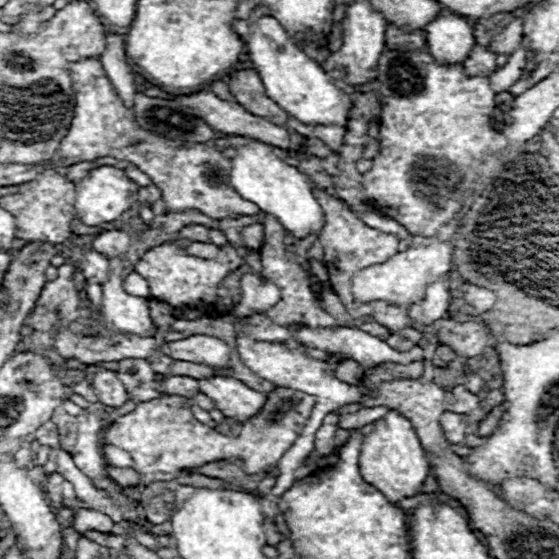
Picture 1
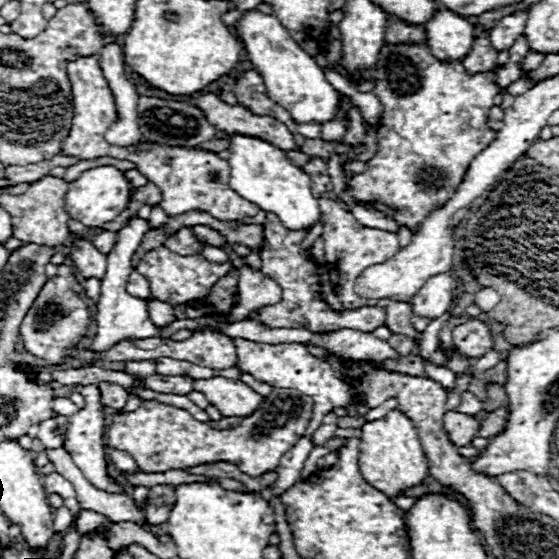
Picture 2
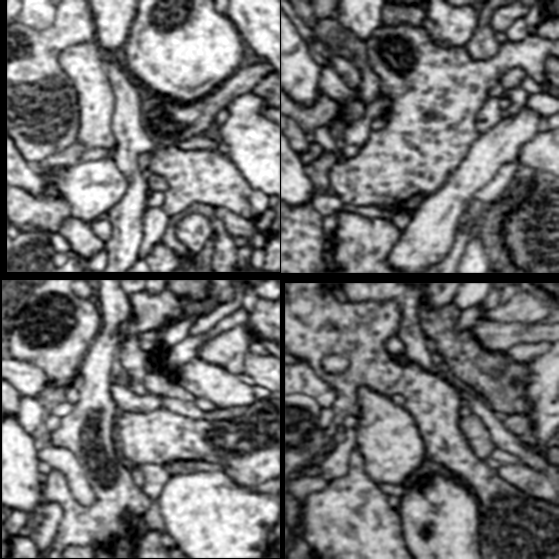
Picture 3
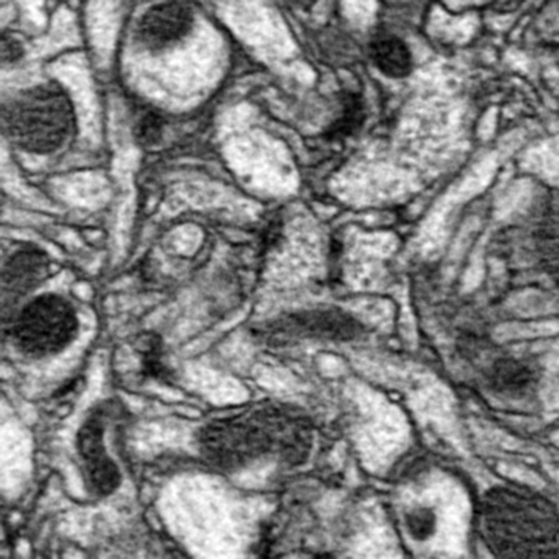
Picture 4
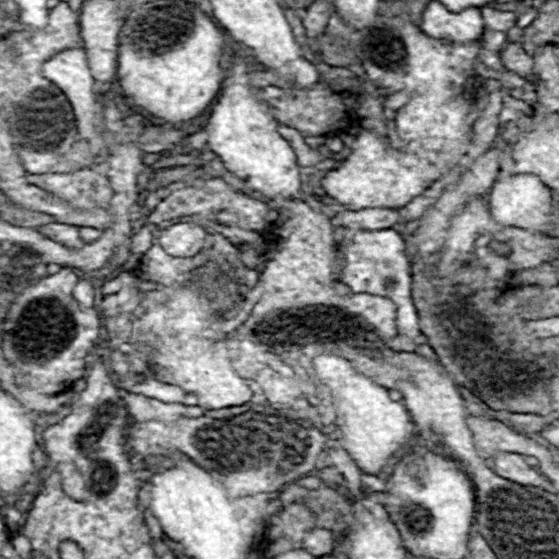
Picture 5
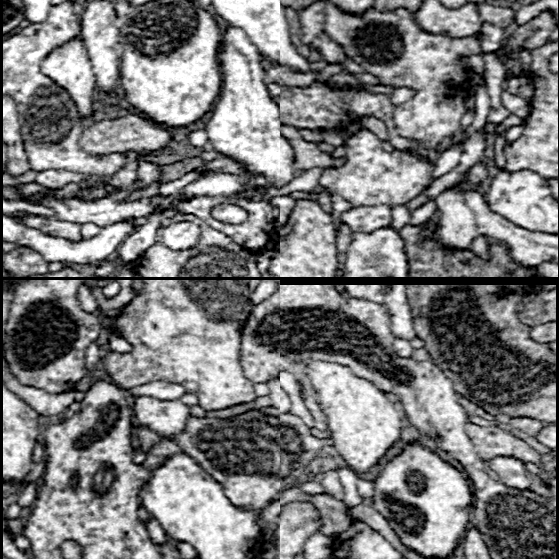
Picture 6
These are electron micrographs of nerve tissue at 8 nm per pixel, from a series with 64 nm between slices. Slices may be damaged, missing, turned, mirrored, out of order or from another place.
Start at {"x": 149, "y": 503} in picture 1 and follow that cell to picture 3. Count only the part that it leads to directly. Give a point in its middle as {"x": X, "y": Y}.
{"x": 153, "y": 517}

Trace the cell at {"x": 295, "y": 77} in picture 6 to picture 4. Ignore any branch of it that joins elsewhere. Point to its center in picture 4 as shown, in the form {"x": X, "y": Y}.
{"x": 241, "y": 87}

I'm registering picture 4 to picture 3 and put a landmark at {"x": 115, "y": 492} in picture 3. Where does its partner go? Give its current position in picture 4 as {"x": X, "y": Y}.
{"x": 114, "y": 493}

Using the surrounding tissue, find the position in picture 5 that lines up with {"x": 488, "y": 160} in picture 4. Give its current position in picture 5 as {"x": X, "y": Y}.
{"x": 488, "y": 160}

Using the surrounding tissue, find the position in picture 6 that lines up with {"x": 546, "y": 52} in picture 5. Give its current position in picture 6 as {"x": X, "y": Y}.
{"x": 545, "y": 49}

